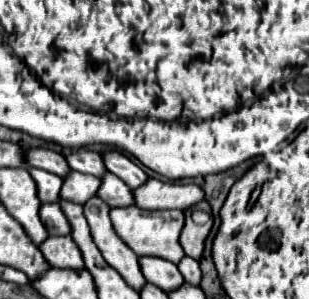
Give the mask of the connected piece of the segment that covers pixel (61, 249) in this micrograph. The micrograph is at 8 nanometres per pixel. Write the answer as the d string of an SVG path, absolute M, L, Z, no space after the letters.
M49 236L45 244L39 246L49 266L55 268L83 268L83 256L77 244L69 236Z

